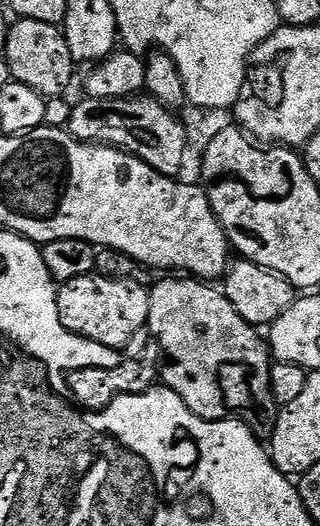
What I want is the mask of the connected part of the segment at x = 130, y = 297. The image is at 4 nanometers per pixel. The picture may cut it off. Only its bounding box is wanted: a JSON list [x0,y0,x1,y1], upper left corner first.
[57,271,150,351]

